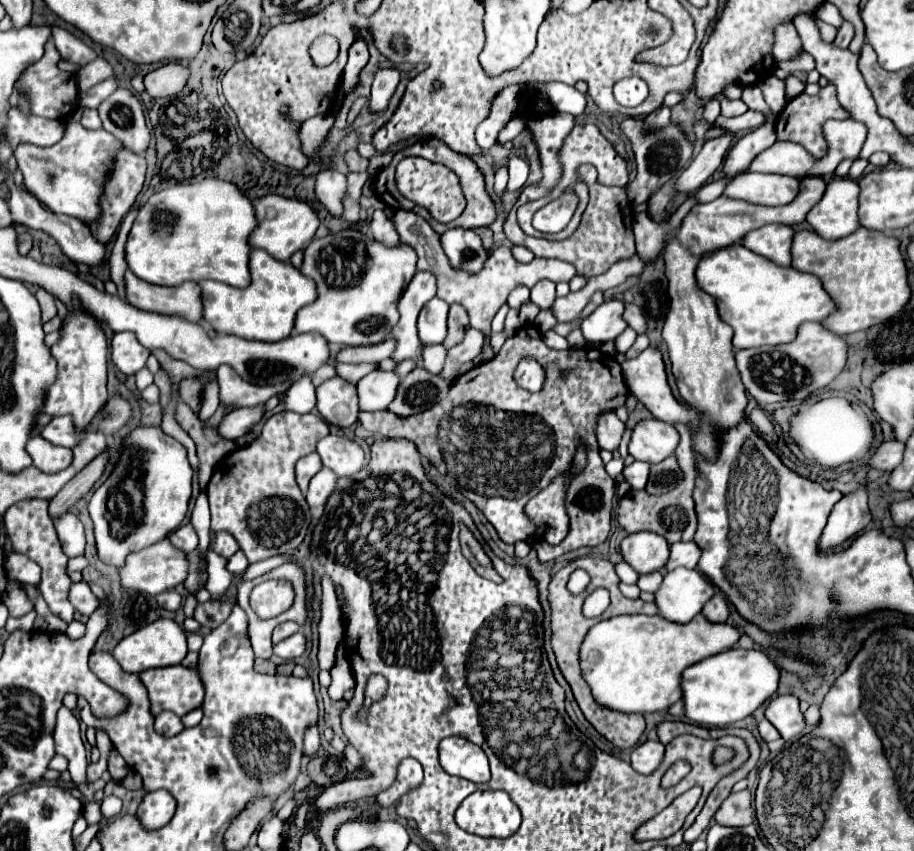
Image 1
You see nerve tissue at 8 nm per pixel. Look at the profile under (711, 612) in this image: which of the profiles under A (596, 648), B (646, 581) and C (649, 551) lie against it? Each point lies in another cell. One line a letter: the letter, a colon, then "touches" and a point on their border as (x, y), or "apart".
A: touches (710, 620)
B: apart
C: apart

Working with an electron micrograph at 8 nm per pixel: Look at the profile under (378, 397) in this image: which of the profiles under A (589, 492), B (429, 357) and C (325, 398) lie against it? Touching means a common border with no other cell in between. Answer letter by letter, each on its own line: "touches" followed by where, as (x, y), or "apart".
A: touches (373, 410)
B: apart
C: touches (357, 396)

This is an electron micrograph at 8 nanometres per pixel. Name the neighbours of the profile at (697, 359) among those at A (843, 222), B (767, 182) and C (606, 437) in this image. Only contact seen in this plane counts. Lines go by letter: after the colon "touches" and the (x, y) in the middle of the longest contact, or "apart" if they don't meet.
A: touches (816, 202)
B: touches (742, 200)
C: apart

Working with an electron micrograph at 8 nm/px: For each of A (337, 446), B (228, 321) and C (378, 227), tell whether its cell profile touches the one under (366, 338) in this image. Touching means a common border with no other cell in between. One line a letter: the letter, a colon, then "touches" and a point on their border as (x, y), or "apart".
A: apart
B: touches (306, 304)
C: touches (379, 240)

